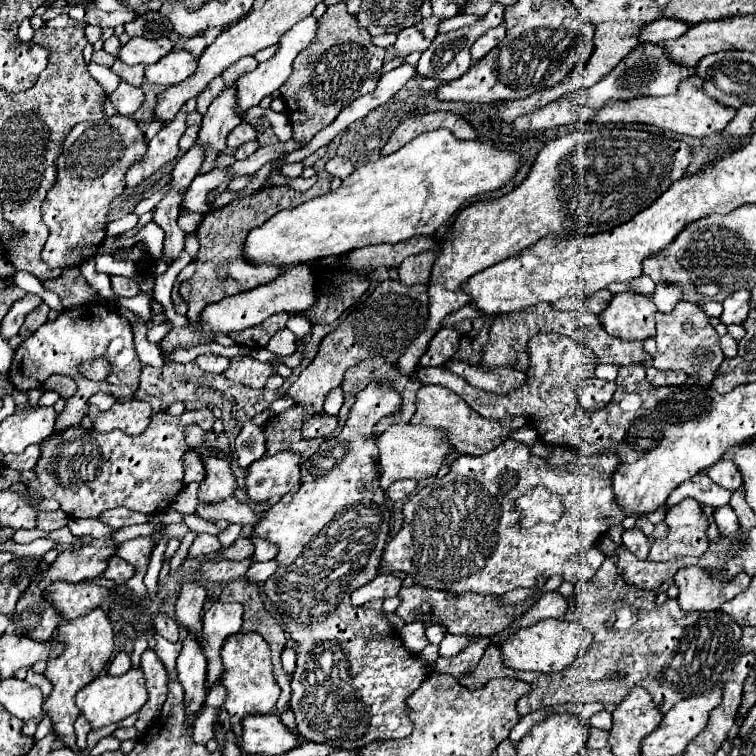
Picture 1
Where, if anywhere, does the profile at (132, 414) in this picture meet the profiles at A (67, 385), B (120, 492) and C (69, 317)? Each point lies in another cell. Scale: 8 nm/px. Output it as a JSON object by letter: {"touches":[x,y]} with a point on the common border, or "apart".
{"A":"apart","B":{"touches":[125,431]},"C":{"touches":[124,400]}}

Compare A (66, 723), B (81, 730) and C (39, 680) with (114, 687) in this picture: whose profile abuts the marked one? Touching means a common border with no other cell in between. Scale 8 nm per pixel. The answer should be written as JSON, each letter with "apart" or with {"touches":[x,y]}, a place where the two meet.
{"A":{"touches":[81,689]},"B":{"touches":[86,721]},"C":"apart"}

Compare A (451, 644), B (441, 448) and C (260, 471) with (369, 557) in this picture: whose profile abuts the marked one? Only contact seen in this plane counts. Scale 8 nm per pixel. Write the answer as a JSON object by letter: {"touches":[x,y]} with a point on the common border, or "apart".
{"A":{"touches":[461,648]},"B":{"touches":[378,466]},"C":{"touches":[299,482]}}

